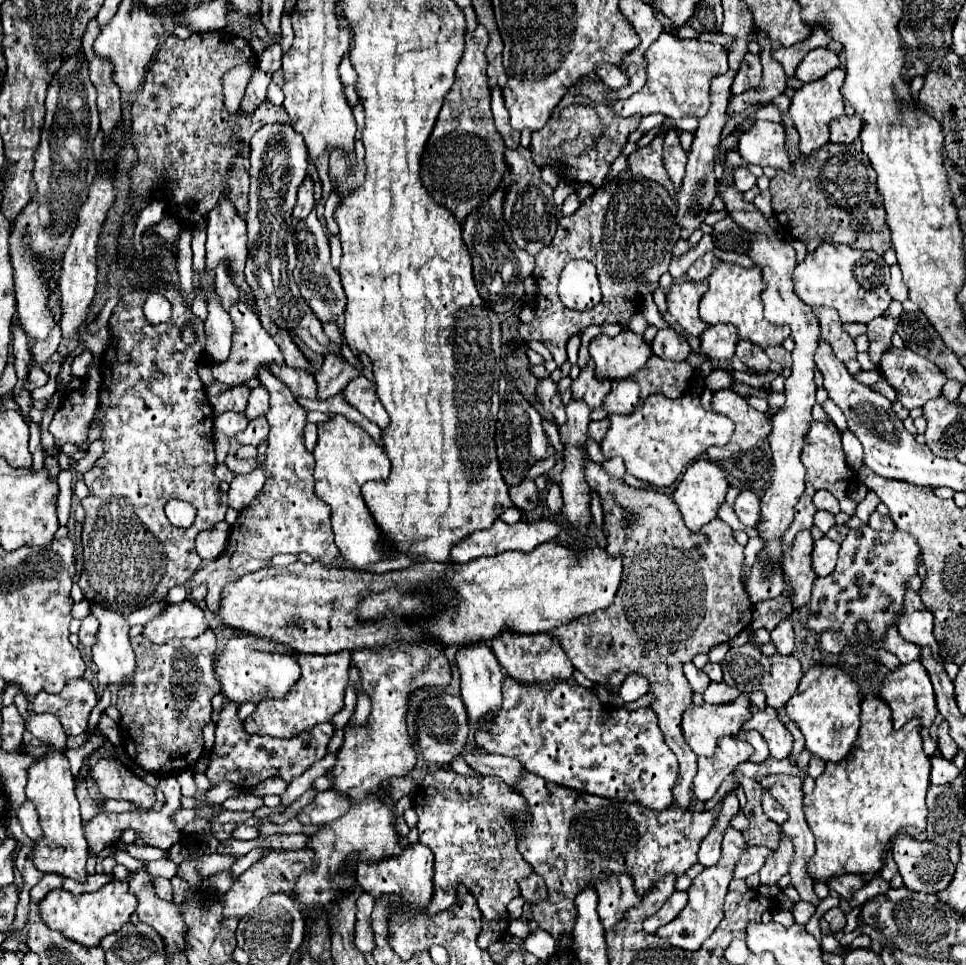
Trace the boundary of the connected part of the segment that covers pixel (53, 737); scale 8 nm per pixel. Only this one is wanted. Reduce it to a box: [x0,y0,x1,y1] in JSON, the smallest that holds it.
[13,694,67,752]

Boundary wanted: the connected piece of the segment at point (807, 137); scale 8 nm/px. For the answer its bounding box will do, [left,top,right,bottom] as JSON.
[789,68,845,154]

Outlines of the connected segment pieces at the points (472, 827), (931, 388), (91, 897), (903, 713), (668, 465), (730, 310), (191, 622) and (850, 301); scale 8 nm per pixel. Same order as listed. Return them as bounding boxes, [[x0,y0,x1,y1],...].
[[413,770,533,948],[881,348,945,408],[39,880,137,948],[879,660,937,728],[601,394,733,488],[699,262,791,348],[143,600,205,644],[793,244,891,324]]

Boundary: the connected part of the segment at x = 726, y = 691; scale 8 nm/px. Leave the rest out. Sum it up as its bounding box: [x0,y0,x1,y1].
[703,682,741,704]

